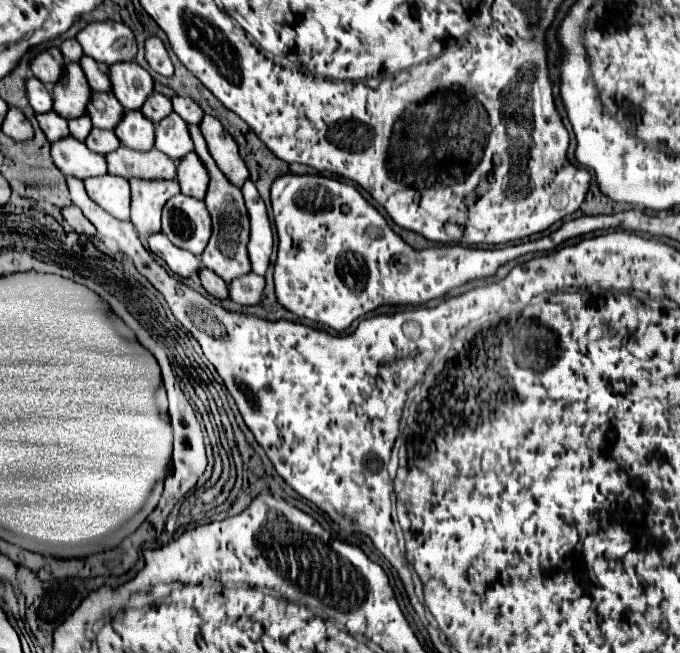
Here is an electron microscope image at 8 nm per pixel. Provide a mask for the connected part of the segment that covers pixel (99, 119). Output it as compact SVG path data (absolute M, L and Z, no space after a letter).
M93 92L87 102L87 116L91 118L95 128L113 130L119 116L123 114L123 106L111 96L111 92Z

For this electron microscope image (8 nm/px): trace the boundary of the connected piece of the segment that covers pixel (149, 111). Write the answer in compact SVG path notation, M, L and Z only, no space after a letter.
M153 92L153 94L145 100L145 104L141 106L141 112L143 112L151 122L163 120L171 110L173 110L173 108L171 108L171 100L169 100L167 96L159 94L159 92Z

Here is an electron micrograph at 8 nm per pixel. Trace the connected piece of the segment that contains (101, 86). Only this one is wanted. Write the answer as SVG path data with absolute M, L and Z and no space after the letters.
M83 56L79 60L79 64L93 90L111 90L111 86L107 84L107 66L105 64L99 64L99 62L91 60L89 56Z

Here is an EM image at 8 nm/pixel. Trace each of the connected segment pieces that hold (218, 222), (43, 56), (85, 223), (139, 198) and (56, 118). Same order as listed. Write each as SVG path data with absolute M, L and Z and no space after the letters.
M189 124L189 134L191 140L195 144L195 154L203 160L207 172L209 172L209 188L205 194L205 206L213 218L213 234L211 240L203 252L203 266L213 270L215 274L219 274L225 282L231 282L233 278L239 278L247 272L251 272L251 264L247 258L247 240L249 240L249 216L247 216L247 208L243 202L243 194L241 188L233 186L225 174L217 168L215 160L211 160L211 154L207 152L207 144L199 132L199 128L195 124Z
M55 46L39 52L29 64L33 76L39 78L43 84L53 84L55 80L59 80L63 66L65 66L65 58L63 58L61 50Z
M67 206L67 208L61 210L61 214L63 214L63 218L73 226L73 230L77 230L79 234L85 234L85 236L97 234L95 228L93 228L93 224L83 216L83 212L79 212L79 208Z
M129 178L131 184L131 222L143 234L161 230L161 208L163 204L179 194L175 180L143 180Z
M53 110L45 112L45 114L37 114L37 122L39 122L39 126L41 126L41 130L43 130L43 134L47 136L49 142L55 142L55 140L69 134L67 120L61 118L59 114L55 114Z

